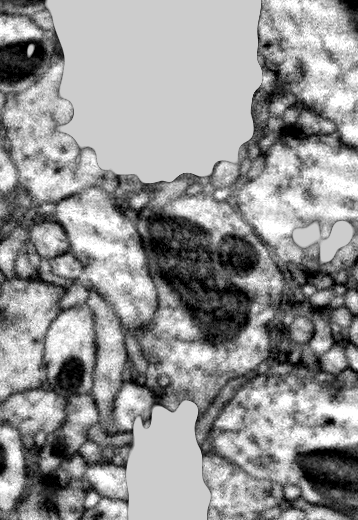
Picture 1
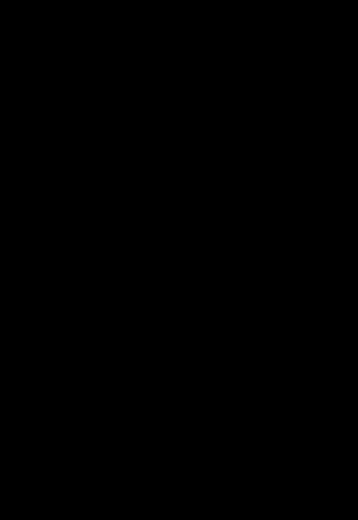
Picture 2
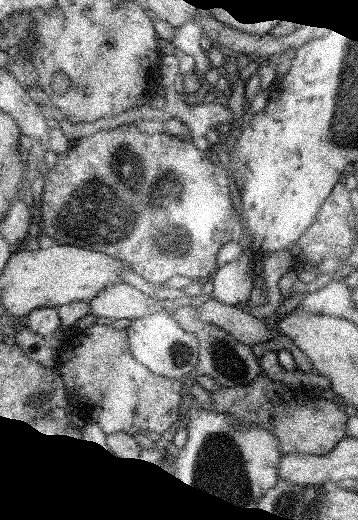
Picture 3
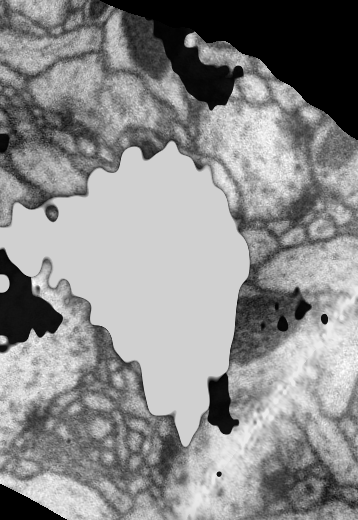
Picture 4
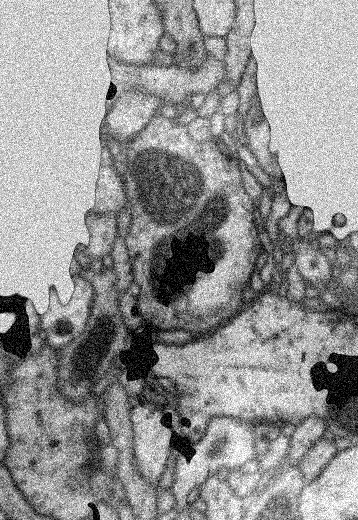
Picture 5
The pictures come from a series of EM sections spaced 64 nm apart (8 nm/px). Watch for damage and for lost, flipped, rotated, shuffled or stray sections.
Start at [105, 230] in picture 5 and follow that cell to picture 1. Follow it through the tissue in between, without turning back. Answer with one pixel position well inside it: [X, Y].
[110, 352]

